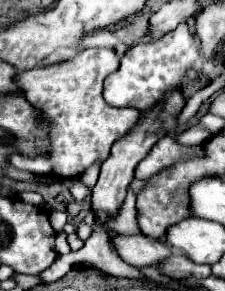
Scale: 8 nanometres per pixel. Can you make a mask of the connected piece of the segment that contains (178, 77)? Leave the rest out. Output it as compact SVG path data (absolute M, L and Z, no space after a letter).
M180 23L174 31L166 33L154 43L148 45L136 45L130 51L124 53L120 61L120 69L112 73L106 79L104 85L104 99L106 103L114 107L136 107L136 109L146 109L152 107L162 95L174 87L180 87L186 97L190 97L194 91L206 87L206 81L190 81L186 77L186 69L202 69L204 61L200 57L200 45L190 33L186 23Z

